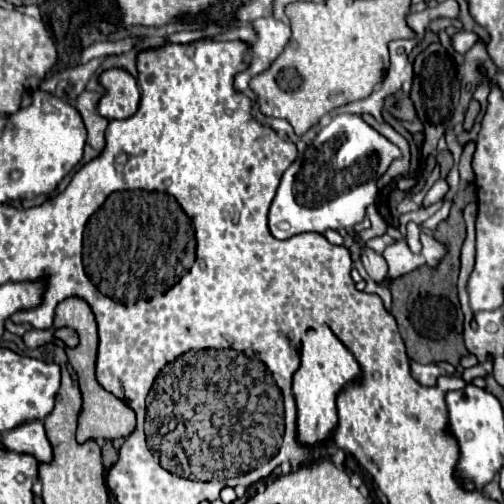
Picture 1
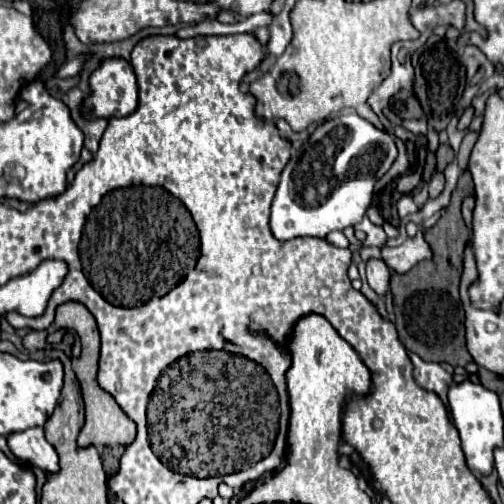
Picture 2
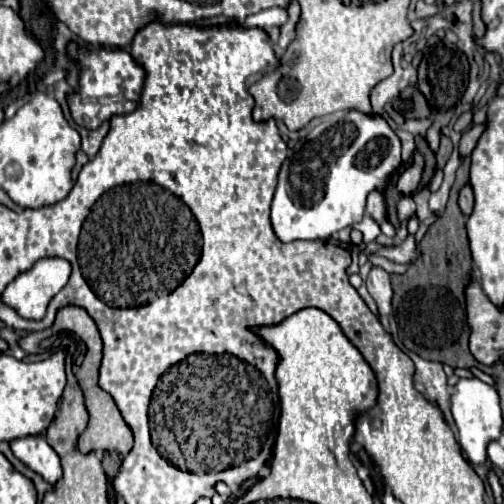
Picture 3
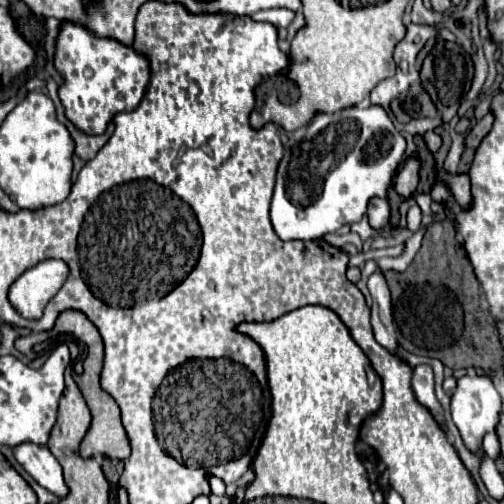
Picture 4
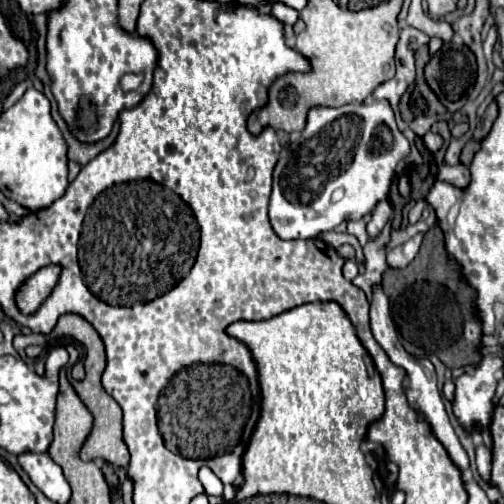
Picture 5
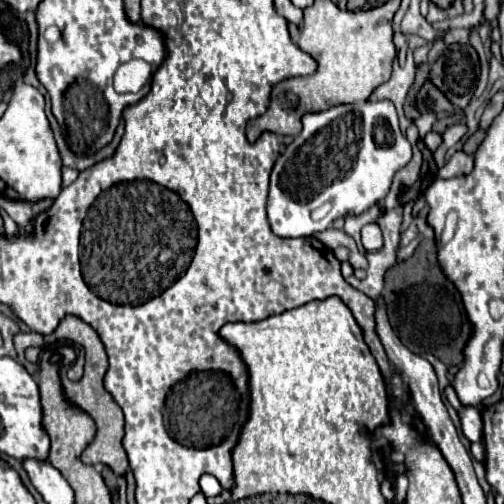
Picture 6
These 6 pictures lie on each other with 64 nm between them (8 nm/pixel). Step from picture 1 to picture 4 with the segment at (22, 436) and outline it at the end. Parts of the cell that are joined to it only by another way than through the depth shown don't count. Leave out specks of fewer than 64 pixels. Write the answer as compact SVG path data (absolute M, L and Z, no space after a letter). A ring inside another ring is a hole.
M22 442L14 446L14 458L46 490L54 492L58 498L64 498L68 494L66 482L62 478L62 466L58 464L56 456L48 450L48 446Z

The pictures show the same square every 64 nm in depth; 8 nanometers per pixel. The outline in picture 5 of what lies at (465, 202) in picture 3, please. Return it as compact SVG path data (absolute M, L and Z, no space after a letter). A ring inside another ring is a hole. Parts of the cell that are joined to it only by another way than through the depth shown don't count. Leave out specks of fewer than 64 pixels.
M442 164L438 168L438 180L448 182L448 184L464 190L470 184L470 168L464 166L464 164L456 164L456 166Z

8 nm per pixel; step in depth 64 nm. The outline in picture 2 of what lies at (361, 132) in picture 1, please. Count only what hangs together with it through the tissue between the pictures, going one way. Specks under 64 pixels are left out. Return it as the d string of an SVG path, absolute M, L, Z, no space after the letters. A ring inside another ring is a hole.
M342 114L332 122L322 124L302 148L298 166L286 166L272 202L270 228L278 240L290 240L296 236L326 238L332 230L344 230L362 222L368 206L374 198L374 184L388 172L398 156L394 138L388 132L374 128L368 120L354 114Z

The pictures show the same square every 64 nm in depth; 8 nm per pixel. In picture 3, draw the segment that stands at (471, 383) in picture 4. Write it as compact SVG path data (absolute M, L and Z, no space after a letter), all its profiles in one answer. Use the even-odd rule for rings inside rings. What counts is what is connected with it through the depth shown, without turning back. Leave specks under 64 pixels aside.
M462 378L454 386L450 402L452 402L452 416L458 426L458 442L466 458L476 466L486 464L488 444L502 436L502 412L500 412L498 392L490 384L484 384L478 378Z

